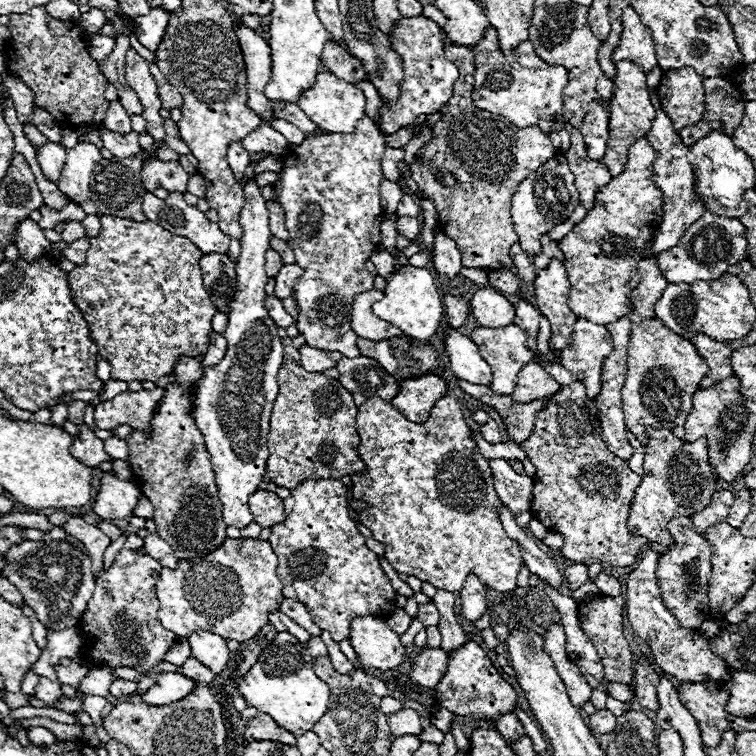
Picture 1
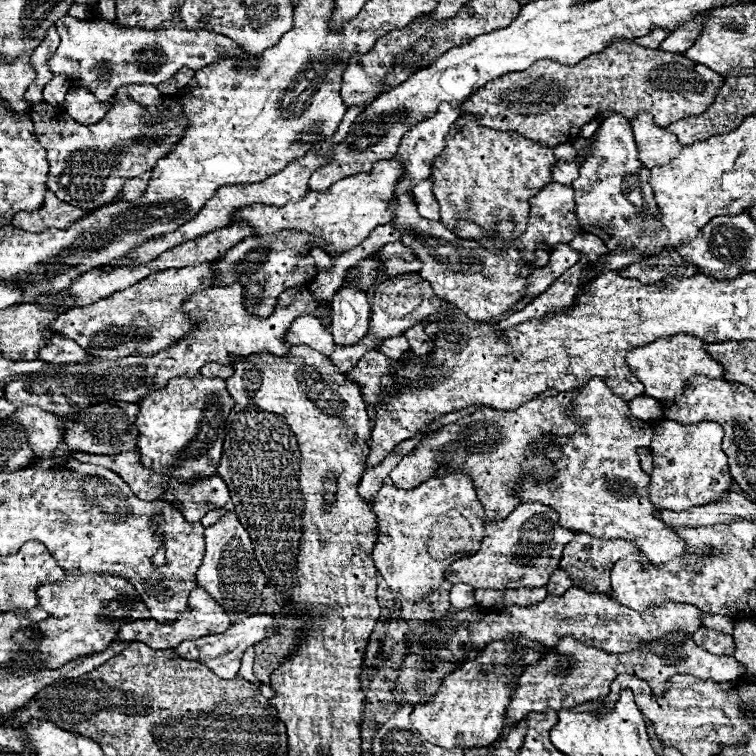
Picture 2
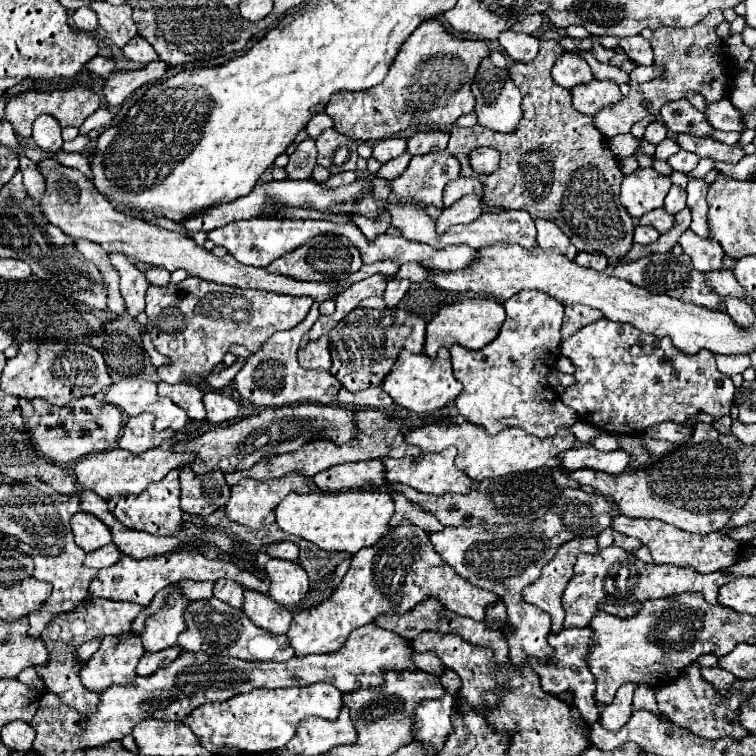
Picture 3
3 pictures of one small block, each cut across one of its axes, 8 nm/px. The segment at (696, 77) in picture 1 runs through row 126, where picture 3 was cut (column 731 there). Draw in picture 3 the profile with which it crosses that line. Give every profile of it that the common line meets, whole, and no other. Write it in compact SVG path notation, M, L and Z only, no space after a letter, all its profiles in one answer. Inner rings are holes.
M714 666L714 668L702 668L702 676L704 680L708 680L710 684L714 684L714 688L718 688L720 692L726 692L726 688L730 688L734 676L730 676L730 672Z

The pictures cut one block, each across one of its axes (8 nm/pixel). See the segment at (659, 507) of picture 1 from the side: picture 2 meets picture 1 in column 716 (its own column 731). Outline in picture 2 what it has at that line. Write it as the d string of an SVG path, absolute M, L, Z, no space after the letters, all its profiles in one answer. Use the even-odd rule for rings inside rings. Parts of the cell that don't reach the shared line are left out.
M656 422L650 442L650 446L654 446L654 470L648 487L651 502L658 508L688 510L690 506L702 506L702 502L714 502L714 498L720 498L726 490L730 490L732 476L720 444L722 426L718 426L716 422Z

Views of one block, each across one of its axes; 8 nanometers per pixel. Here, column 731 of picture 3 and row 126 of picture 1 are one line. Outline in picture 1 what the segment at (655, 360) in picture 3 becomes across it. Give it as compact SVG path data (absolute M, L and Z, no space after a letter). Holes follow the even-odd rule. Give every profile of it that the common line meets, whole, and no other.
M400 18L388 36L392 42L392 50L400 54L404 78L400 82L400 98L386 106L380 102L380 130L386 134L394 134L402 128L408 128L420 114L438 112L452 96L452 86L458 78L458 68L444 58L444 44L442 44L442 30L430 18Z

